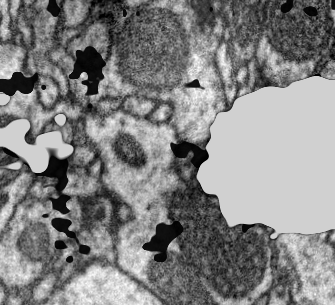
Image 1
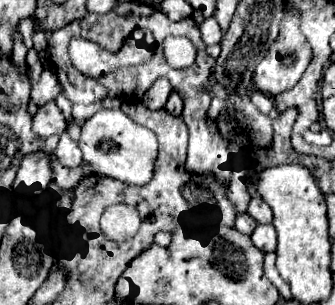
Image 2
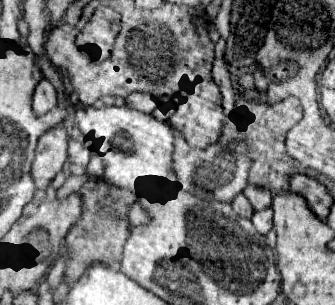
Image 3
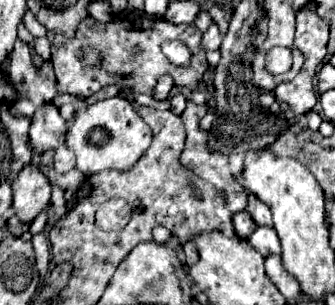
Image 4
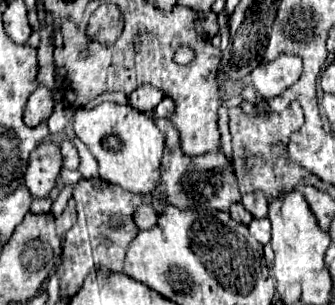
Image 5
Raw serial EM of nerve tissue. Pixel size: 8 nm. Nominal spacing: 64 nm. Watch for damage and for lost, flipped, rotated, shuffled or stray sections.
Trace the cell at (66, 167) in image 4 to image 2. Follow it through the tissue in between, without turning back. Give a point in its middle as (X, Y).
(68, 155)

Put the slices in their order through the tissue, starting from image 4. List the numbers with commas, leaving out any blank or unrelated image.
4, 2, 5, 3, 1

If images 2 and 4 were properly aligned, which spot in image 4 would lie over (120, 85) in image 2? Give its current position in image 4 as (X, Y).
(118, 79)

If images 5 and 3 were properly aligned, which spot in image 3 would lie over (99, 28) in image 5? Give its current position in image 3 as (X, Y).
(94, 32)

